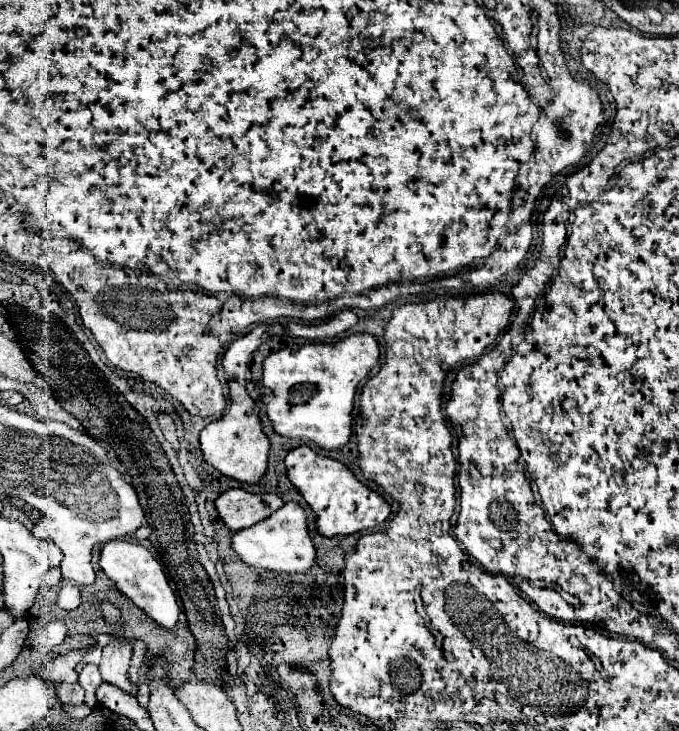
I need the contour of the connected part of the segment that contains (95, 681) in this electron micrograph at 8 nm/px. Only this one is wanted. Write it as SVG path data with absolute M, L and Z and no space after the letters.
M88 663L88 665L80 671L78 683L86 689L86 699L84 699L84 703L86 703L90 709L94 709L94 707L96 707L96 689L104 683L104 681L102 681L102 675L100 675L100 671L98 671L98 665Z

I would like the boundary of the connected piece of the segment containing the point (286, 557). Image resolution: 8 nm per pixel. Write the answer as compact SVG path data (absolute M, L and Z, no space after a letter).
M284 503L284 507L274 511L268 519L238 531L232 537L232 549L248 565L278 573L308 573L316 561L316 547L308 533L306 511L298 503Z

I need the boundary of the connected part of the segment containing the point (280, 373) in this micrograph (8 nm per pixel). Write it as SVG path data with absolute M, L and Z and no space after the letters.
M356 333L336 343L306 343L302 347L286 347L264 359L262 401L268 407L268 417L274 431L284 437L298 437L318 443L322 449L342 449L352 435L354 395L362 379L380 359L380 345L370 333Z

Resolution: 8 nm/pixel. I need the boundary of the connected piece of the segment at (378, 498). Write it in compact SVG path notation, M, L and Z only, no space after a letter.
M300 445L292 449L286 455L284 463L292 485L302 493L306 503L314 509L318 531L324 537L350 535L362 529L372 529L388 519L390 503L378 491L360 483L358 477L344 463L318 455L308 445Z

